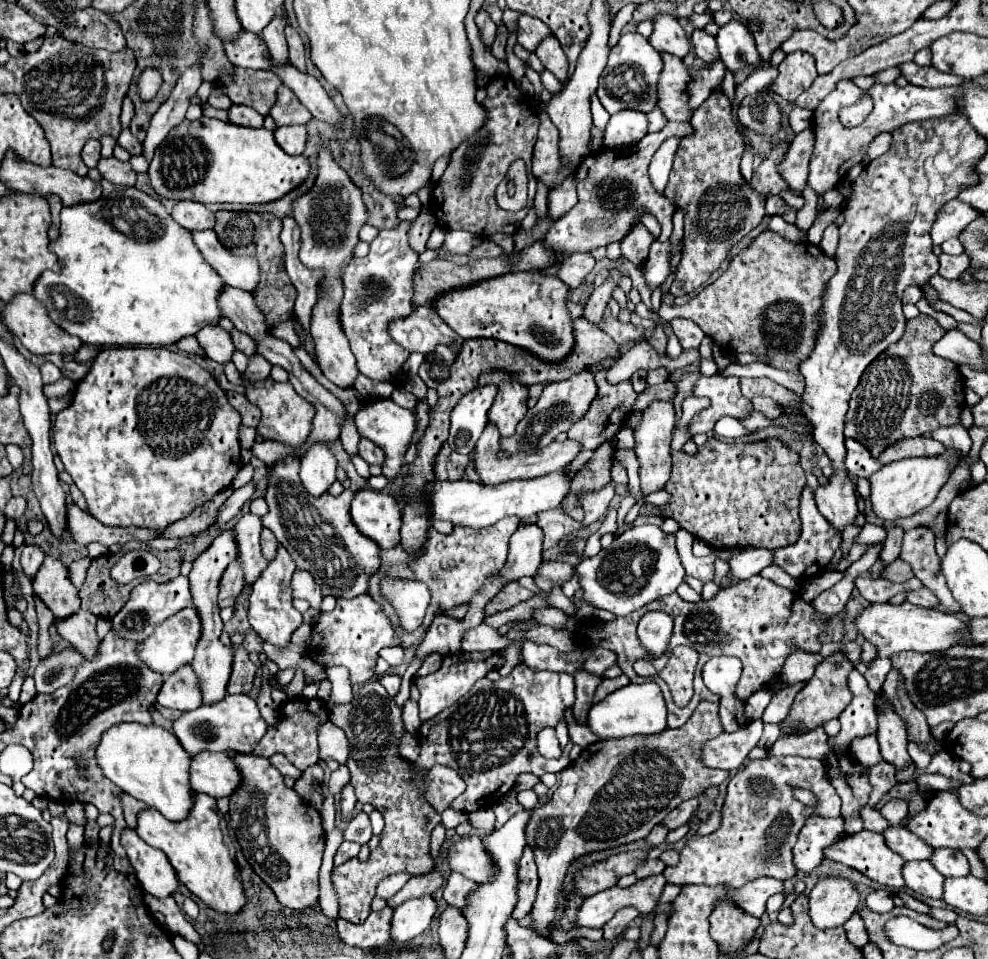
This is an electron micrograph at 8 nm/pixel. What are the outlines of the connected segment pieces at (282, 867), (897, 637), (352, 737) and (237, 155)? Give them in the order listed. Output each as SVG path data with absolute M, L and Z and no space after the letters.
M236 754L236 766L242 772L244 782L240 788L230 796L230 826L236 832L236 838L242 846L246 860L250 862L252 870L272 888L278 902L292 910L312 910L318 906L318 870L322 864L324 852L324 828L320 812L310 804L304 802L296 794L294 788L288 788L282 780L282 774L268 762L268 758L260 758L254 754Z
M902 602L898 606L894 604L870 604L864 608L864 612L856 620L856 628L868 642L872 642L878 648L878 658L868 666L864 678L874 694L880 694L882 684L886 680L886 674L890 672L890 656L902 650L912 650L912 652L940 652L948 650L956 644L968 646L966 636L970 628L966 622L958 620L956 616L944 614L940 610L924 610L920 606L912 606L910 602Z
M368 682L360 686L348 704L328 704L328 720L348 736L352 758L346 760L346 766L350 770L350 782L356 790L358 802L372 804L384 818L380 844L370 852L370 858L366 862L354 858L332 870L332 882L340 898L340 918L360 924L372 912L370 904L382 878L394 872L420 876L434 868L430 856L430 834L440 824L440 814L428 800L424 800L424 788L414 782L416 774L426 774L428 770L420 770L420 766L404 760L398 752L398 744L404 734L402 710L382 684Z
M202 116L196 122L184 120L172 128L166 140L156 148L150 162L150 184L158 196L172 200L196 200L202 204L266 204L276 202L294 188L298 188L310 174L310 162L306 156L288 156L274 142L274 134L266 128L246 128L216 118Z

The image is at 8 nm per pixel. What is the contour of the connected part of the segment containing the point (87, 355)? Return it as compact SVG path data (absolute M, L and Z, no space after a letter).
M82 346L80 350L78 350L78 354L74 356L74 360L76 362L90 362L90 360L94 360L96 358L96 354L100 352L100 346Z

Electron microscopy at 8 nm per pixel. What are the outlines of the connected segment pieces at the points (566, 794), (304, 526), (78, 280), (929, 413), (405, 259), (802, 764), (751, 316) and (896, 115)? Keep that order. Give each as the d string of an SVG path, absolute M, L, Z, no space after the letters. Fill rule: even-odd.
M702 700L690 720L682 728L668 728L662 734L654 736L632 736L632 738L608 738L604 742L594 742L580 752L580 756L560 772L560 786L556 788L552 800L540 808L534 808L526 826L526 844L534 852L534 860L538 866L538 898L532 908L532 924L530 928L536 930L542 938L552 938L552 922L560 920L568 898L564 894L564 878L568 866L584 854L610 850L622 844L630 844L642 840L650 834L650 830L662 822L662 818L680 806L684 800L700 796L708 786L722 784L730 774L724 770L710 770L702 766L700 752L706 740L716 738L724 728L720 726L718 704Z
M290 456L268 468L268 514L262 524L274 532L278 542L288 550L298 570L306 570L314 576L324 596L356 598L368 592L368 578L380 568L380 548L370 538L364 538L348 514L352 502L352 490L344 490L340 496L324 494L314 498L306 494L298 478L300 460Z
M120 188L120 190L100 198L96 202L62 208L60 220L62 220L60 238L50 244L50 250L58 256L62 270L60 272L44 272L40 276L40 280L36 282L36 286L34 286L36 290L32 294L46 304L50 318L62 330L68 330L68 334L78 336L86 344L100 344L100 346L126 346L126 344L132 344L132 346L134 344L138 344L138 346L172 346L186 336L196 336L204 326L218 326L220 324L220 318L224 314L218 308L218 298L224 292L226 284L220 278L220 274L216 274L216 270L202 258L200 250L196 250L192 234L174 222L174 218L170 216L170 212L164 208L164 204L158 198L152 198L138 188Z
M920 314L908 320L904 338L884 350L884 354L864 370L860 384L852 392L844 424L846 438L854 438L878 458L880 452L902 438L924 436L940 426L958 424L960 410L966 406L964 390L958 390L962 388L962 376L954 362L938 358L932 352L932 346L944 332L932 316Z
M400 222L400 226L394 230L380 230L378 236L370 242L370 252L364 258L352 258L346 270L340 274L344 296L338 308L338 316L342 332L346 334L358 360L358 370L372 380L392 382L394 386L402 384L402 366L410 356L410 352L398 346L388 334L388 322L404 318L412 312L412 278L418 256L408 246L408 228L410 222Z
M772 756L768 760L752 760L744 766L744 770L740 768L728 784L722 826L708 838L688 838L684 850L680 852L680 862L676 866L668 866L664 870L664 878L668 884L678 886L744 886L746 882L760 876L784 882L796 874L792 864L792 848L810 814L820 814L822 818L840 816L840 796L828 782L820 760L800 756ZM794 788L810 790L818 798L818 804L804 806L794 798Z
M762 232L750 248L730 258L726 272L712 284L708 284L696 298L692 298L684 306L668 306L662 302L658 314L662 320L668 322L676 316L690 318L724 350L764 354L772 360L772 366L798 372L798 362L808 358L808 354L812 352L812 340L818 328L816 312L822 306L824 286L828 284L828 278L832 278L832 274L836 274L836 262L828 258L818 246L812 246L808 242L790 242L774 232Z
M840 80L836 90L830 92L820 106L814 110L814 134L816 134L816 144L814 144L814 154L810 160L810 174L808 174L808 186L812 186L818 196L822 196L826 190L836 188L840 180L846 176L850 166L862 162L866 156L868 144L882 132L890 132L900 128L904 122L914 122L914 120L928 120L928 118L938 118L938 116L948 116L954 114L960 108L960 100L964 92L960 86L950 86L950 88L920 88L914 84L908 84L904 88L898 88L894 82L892 84L874 84L872 86L872 100L874 100L874 110L872 114L856 128L842 128L838 120L838 110L842 106L850 106L858 100L858 86L852 80Z

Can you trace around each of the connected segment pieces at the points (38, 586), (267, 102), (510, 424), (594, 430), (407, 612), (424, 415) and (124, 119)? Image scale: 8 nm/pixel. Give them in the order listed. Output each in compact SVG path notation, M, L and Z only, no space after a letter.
M54 556L44 558L34 578L34 596L48 606L54 620L64 620L80 610L80 596L68 578L68 568Z
M234 68L232 78L222 78L220 90L232 100L232 104L250 106L266 116L272 108L272 102L276 102L276 88L280 84L280 78L276 78L272 70Z
M500 382L488 418L498 426L502 436L512 436L516 424L522 420L526 410L528 410L528 388L518 382Z
M602 368L596 372L596 384L598 384L598 396L594 398L592 406L588 408L588 414L584 414L584 418L580 418L580 422L574 422L572 428L568 430L568 438L578 440L584 450L596 450L598 446L602 446L604 442L612 442L620 430L620 426L626 422L626 416L630 414L630 408L636 400L636 392L632 390L630 382L620 382L620 384L608 384L606 382L606 372L608 368Z
M382 578L380 586L382 594L398 610L402 629L407 632L416 630L422 624L424 612L430 604L430 592L424 582Z
M420 400L418 404L416 404L416 434L412 436L412 442L410 444L416 444L420 438L422 438L422 434L424 434L424 428L428 426L428 402L426 400Z
M126 97L123 100L121 117L120 117L120 123L123 129L130 127L130 123L134 116L134 112L135 112L135 107L133 101L129 97Z

